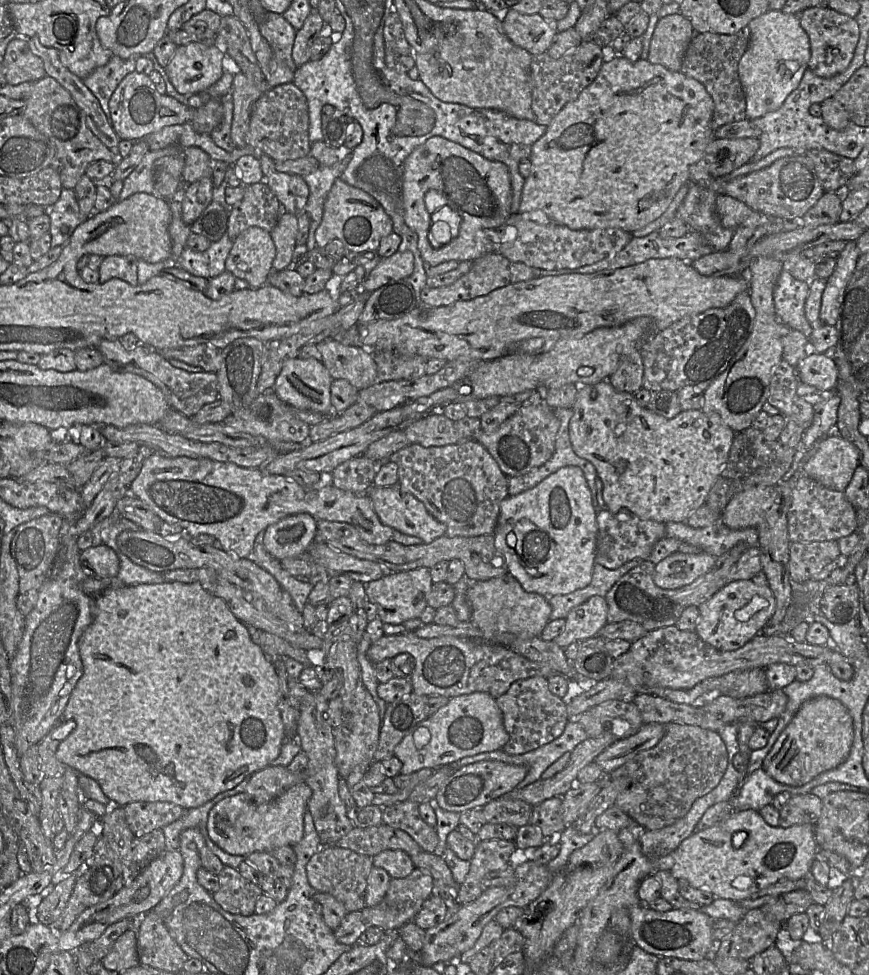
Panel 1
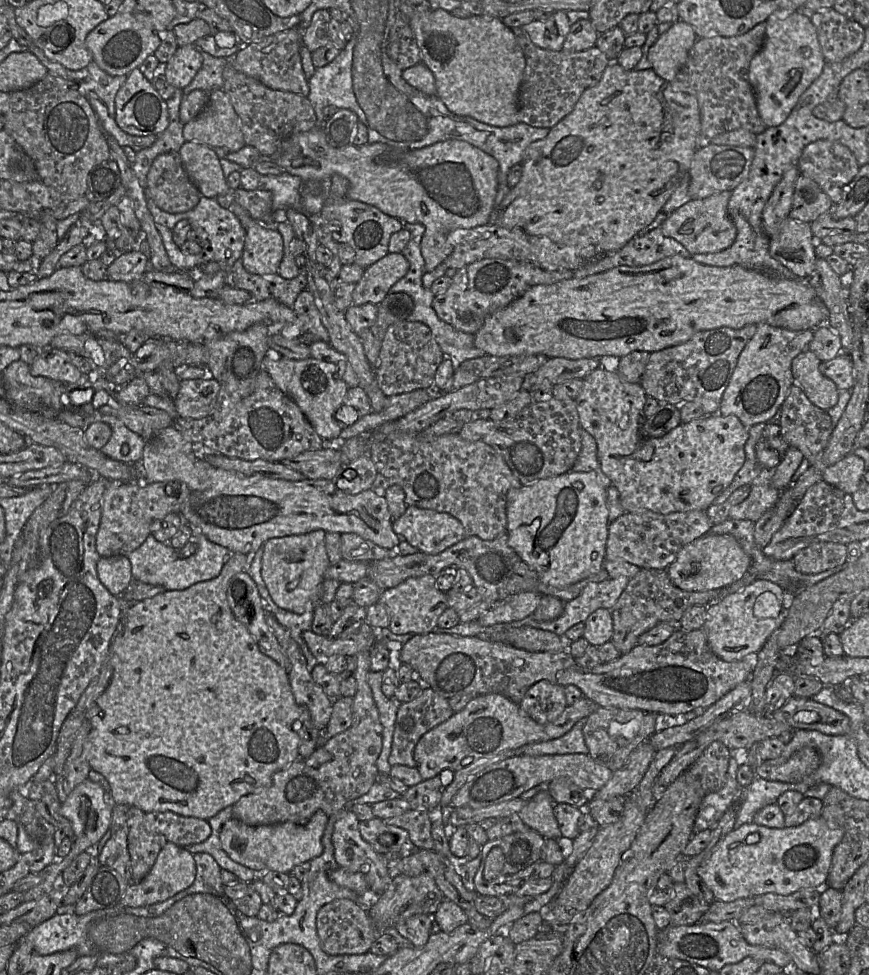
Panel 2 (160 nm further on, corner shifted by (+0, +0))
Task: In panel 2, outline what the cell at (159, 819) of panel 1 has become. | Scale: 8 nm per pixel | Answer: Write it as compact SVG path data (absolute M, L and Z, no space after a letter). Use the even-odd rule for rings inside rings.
M171 811L145 812L143 823L148 832L162 834L168 842L181 847L203 842L211 834L206 820Z

